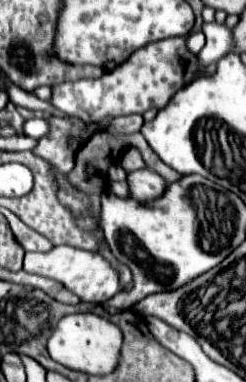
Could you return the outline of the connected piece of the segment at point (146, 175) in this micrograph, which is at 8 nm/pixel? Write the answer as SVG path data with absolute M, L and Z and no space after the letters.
M145 168L145 170L133 170L127 174L127 184L129 184L129 192L133 198L137 198L139 202L149 202L157 196L163 194L163 188L167 186L167 182L153 170Z

